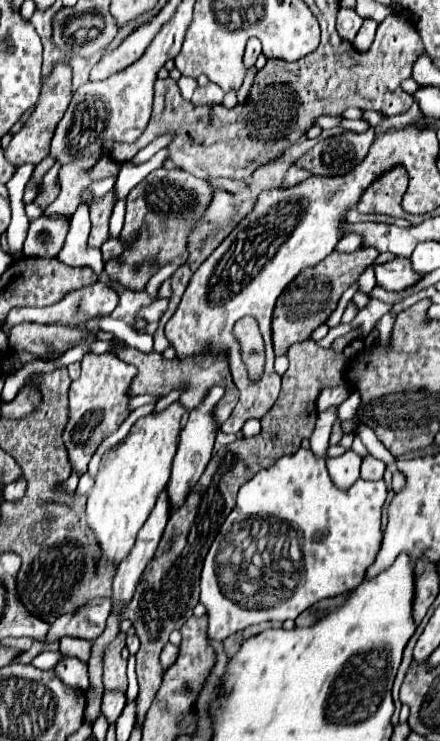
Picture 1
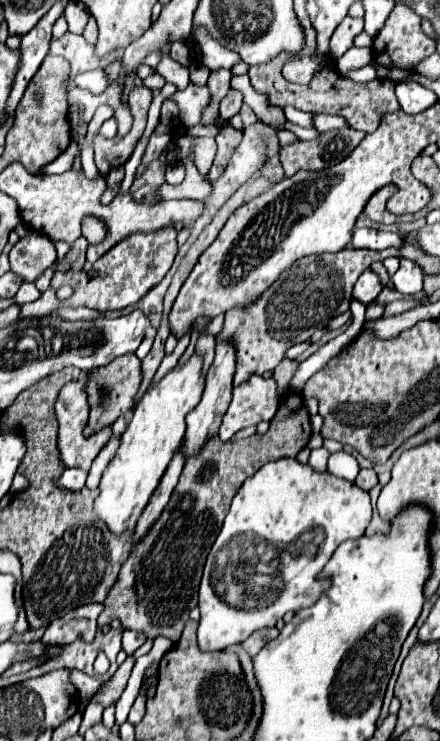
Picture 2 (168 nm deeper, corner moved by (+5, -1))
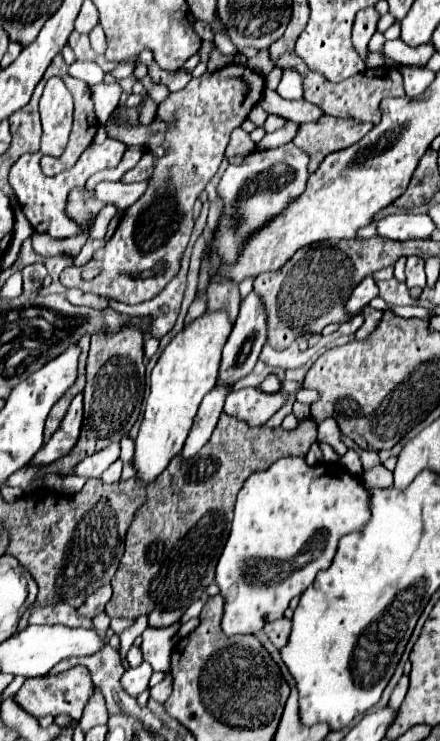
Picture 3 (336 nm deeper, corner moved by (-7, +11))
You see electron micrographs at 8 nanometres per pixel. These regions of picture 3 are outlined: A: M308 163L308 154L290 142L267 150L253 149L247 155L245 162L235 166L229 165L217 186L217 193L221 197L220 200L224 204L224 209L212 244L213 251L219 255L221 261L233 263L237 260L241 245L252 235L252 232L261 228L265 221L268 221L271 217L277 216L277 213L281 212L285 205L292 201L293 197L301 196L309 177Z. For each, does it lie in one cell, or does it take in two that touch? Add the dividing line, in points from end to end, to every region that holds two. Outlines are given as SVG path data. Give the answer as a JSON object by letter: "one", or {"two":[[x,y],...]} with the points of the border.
{"A":"one"}

